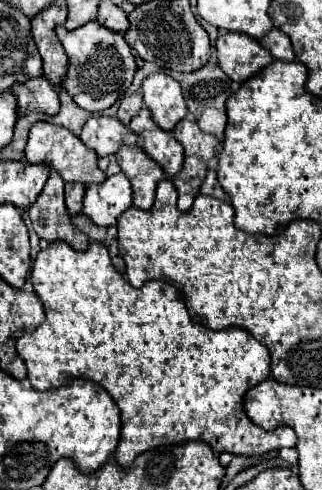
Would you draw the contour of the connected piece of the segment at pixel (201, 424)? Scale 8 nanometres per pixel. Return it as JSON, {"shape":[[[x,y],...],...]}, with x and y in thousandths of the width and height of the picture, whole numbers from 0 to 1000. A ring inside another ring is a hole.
{"shape":[[[168,492],[168,496],[149,496],[143,508],[130,508],[106,533],[106,545],[99,545],[99,557],[93,557],[93,569],[106,578],[106,594],[112,602],[124,606],[130,622],[137,622],[137,635],[143,635],[143,655],[112,667],[99,680],[75,680],[68,688],[50,692],[50,716],[56,724],[75,733],[81,749],[87,749],[87,778],[106,794],[161,794],[161,790],[180,790],[193,786],[205,773],[224,769],[248,769],[248,773],[273,773],[273,778],[292,778],[304,786],[317,786],[342,810],[354,814],[354,822],[366,827],[373,835],[373,847],[379,847],[379,880],[373,880],[373,904],[360,912],[360,941],[379,949],[379,953],[398,953],[416,945],[422,929],[447,924],[453,916],[478,916],[478,912],[497,912],[497,908],[534,908],[534,904],[571,904],[571,900],[640,900],[665,920],[677,924],[720,924],[720,929],[814,929],[826,920],[845,920],[845,916],[870,916],[870,912],[913,912],[919,908],[919,884],[888,871],[888,867],[870,867],[857,876],[814,876],[801,871],[795,863],[783,863],[770,855],[770,847],[758,843],[758,827],[752,827],[752,814],[758,814],[758,802],[801,786],[807,778],[832,773],[839,765],[839,720],[832,712],[795,696],[770,676],[758,671],[739,671],[739,667],[708,667],[708,671],[689,671],[689,676],[665,676],[665,671],[646,671],[621,659],[602,659],[584,643],[584,631],[571,622],[571,610],[565,610],[565,598],[528,582],[522,573],[460,573],[447,578],[435,590],[410,586],[348,541],[342,533],[342,520],[335,520],[335,508],[329,500],[311,500],[304,492],[280,496],[280,504],[267,512],[236,512],[236,508],[217,508],[211,496],[199,492]]]}

